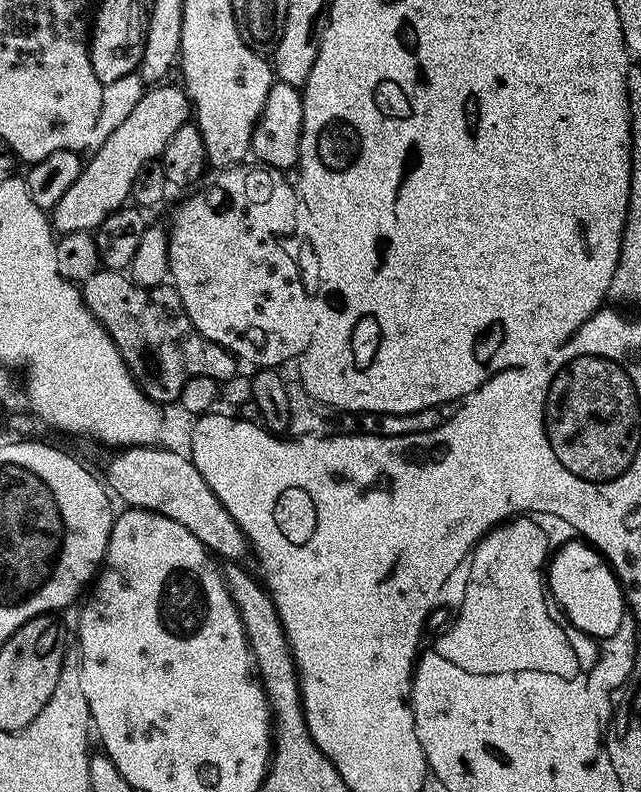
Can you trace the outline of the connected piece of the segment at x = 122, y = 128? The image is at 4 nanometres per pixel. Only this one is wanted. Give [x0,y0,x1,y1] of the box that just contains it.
[50,86,190,233]

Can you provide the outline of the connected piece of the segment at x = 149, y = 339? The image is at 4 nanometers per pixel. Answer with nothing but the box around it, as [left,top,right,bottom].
[82,270,238,405]

